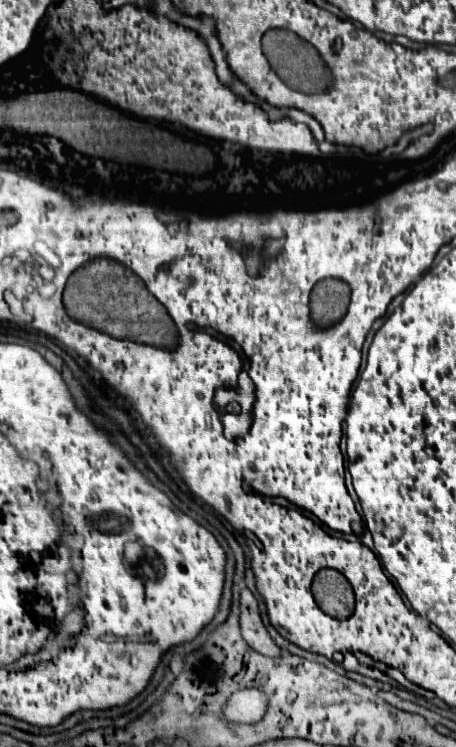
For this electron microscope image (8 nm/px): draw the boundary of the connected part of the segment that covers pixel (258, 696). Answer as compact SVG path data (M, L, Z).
M242 689L232 693L222 705L222 717L230 723L258 723L268 707L268 699L260 689Z

